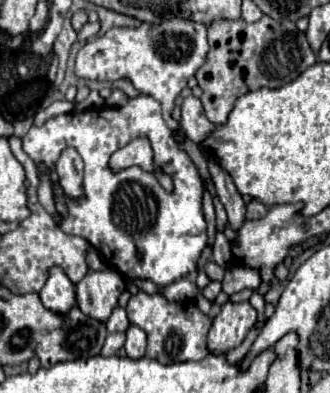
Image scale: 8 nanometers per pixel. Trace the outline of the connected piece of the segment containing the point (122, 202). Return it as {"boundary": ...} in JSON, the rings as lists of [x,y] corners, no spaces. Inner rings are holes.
{"boundary":[[[136,96],[122,108],[100,108],[100,110],[84,110],[84,112],[68,112],[56,118],[46,120],[42,126],[32,126],[28,134],[22,138],[24,152],[34,160],[34,164],[46,166],[46,172],[50,174],[54,164],[58,162],[60,152],[66,146],[72,146],[78,150],[78,154],[84,160],[84,194],[82,200],[70,200],[70,196],[64,196],[68,214],[60,216],[60,228],[66,234],[76,234],[86,238],[108,262],[112,268],[116,268],[124,278],[148,278],[156,286],[164,288],[196,270],[196,262],[208,242],[206,236],[206,220],[202,214],[202,180],[198,174],[198,168],[190,160],[184,148],[180,148],[168,126],[164,124],[160,116],[160,102],[152,96]],[[138,136],[146,136],[150,140],[152,152],[154,152],[154,164],[172,176],[174,190],[166,192],[154,172],[146,172],[138,166],[130,166],[124,170],[114,172],[110,168],[110,156],[118,150],[130,144],[130,140],[136,140]]]}

